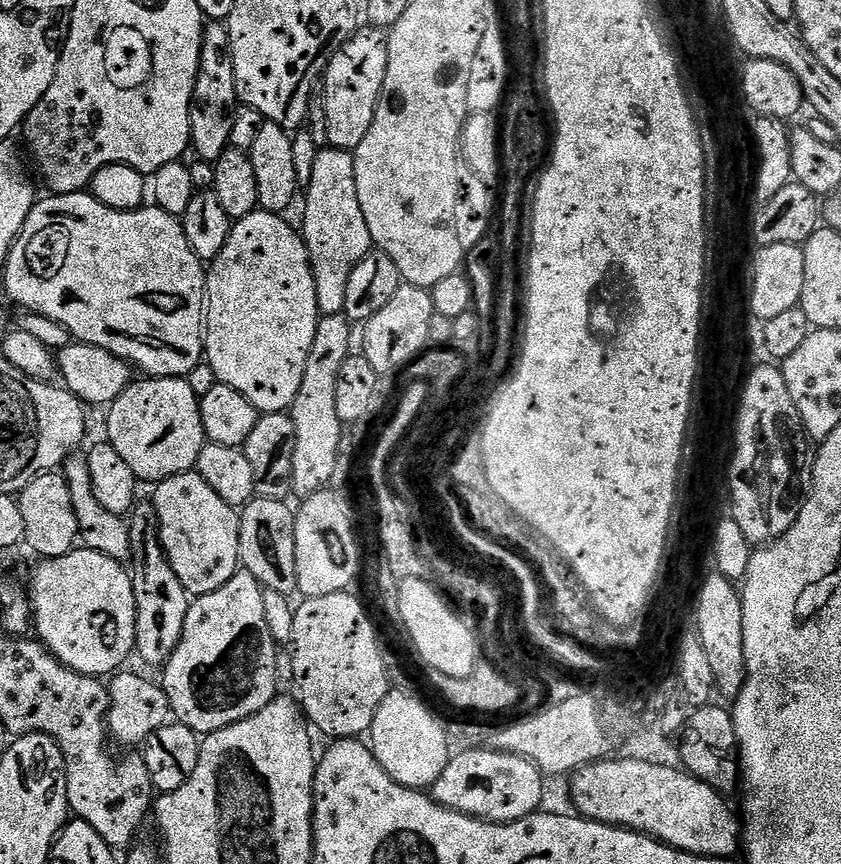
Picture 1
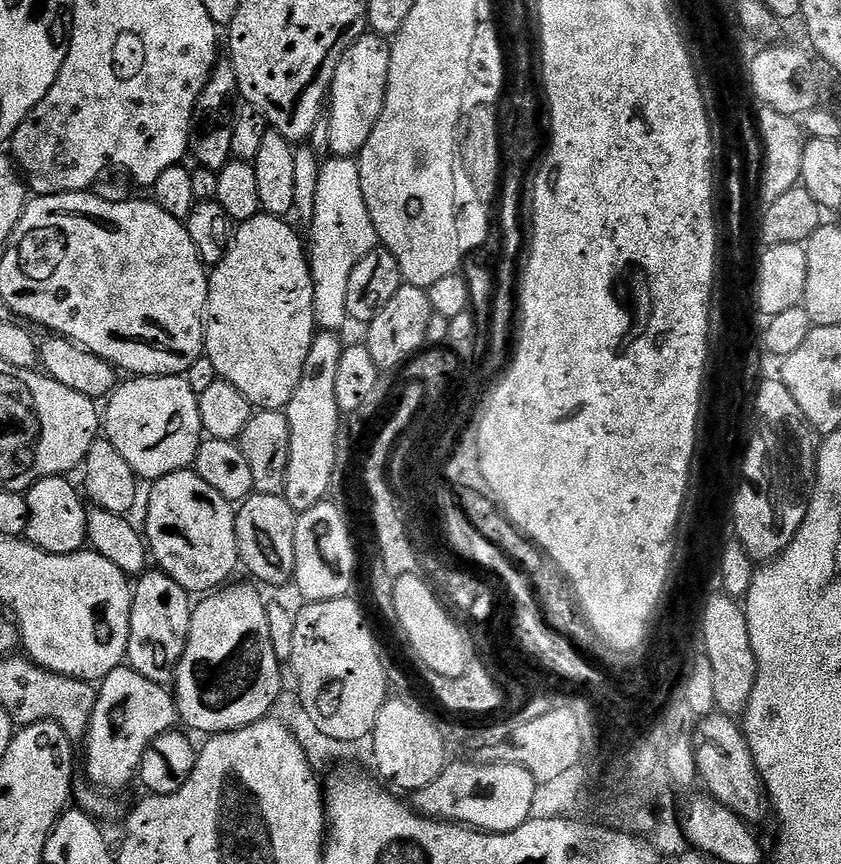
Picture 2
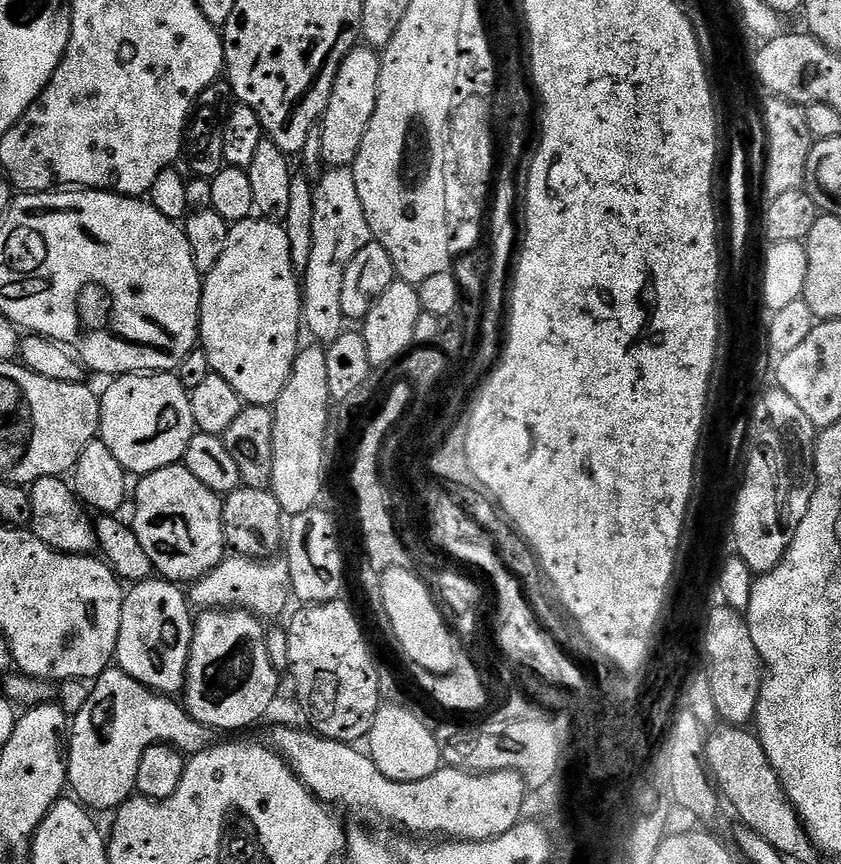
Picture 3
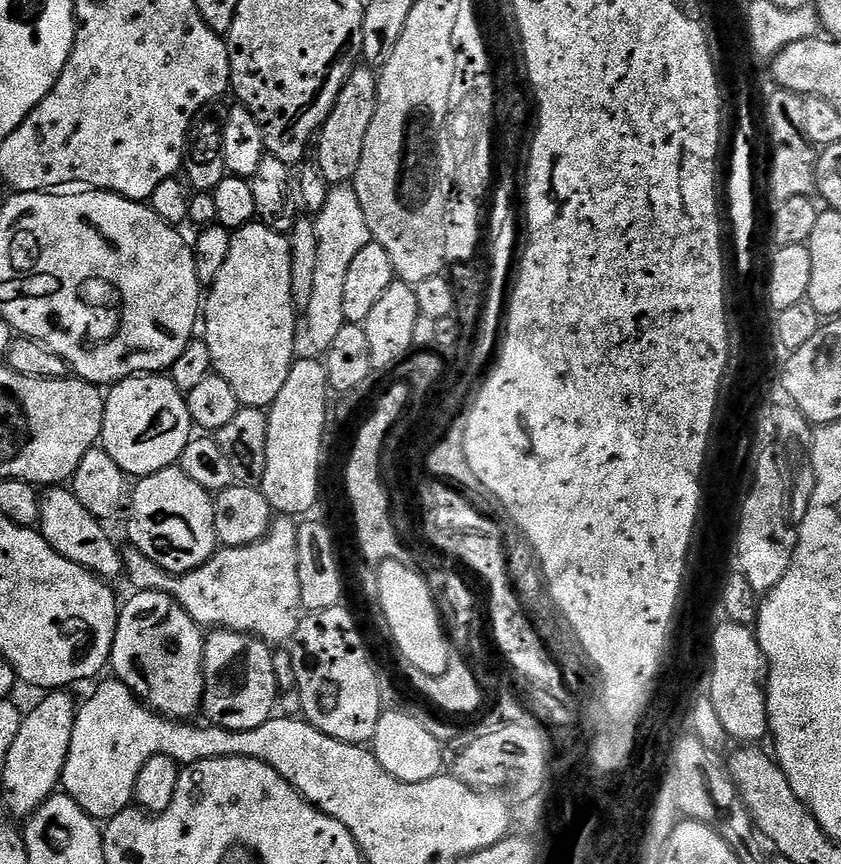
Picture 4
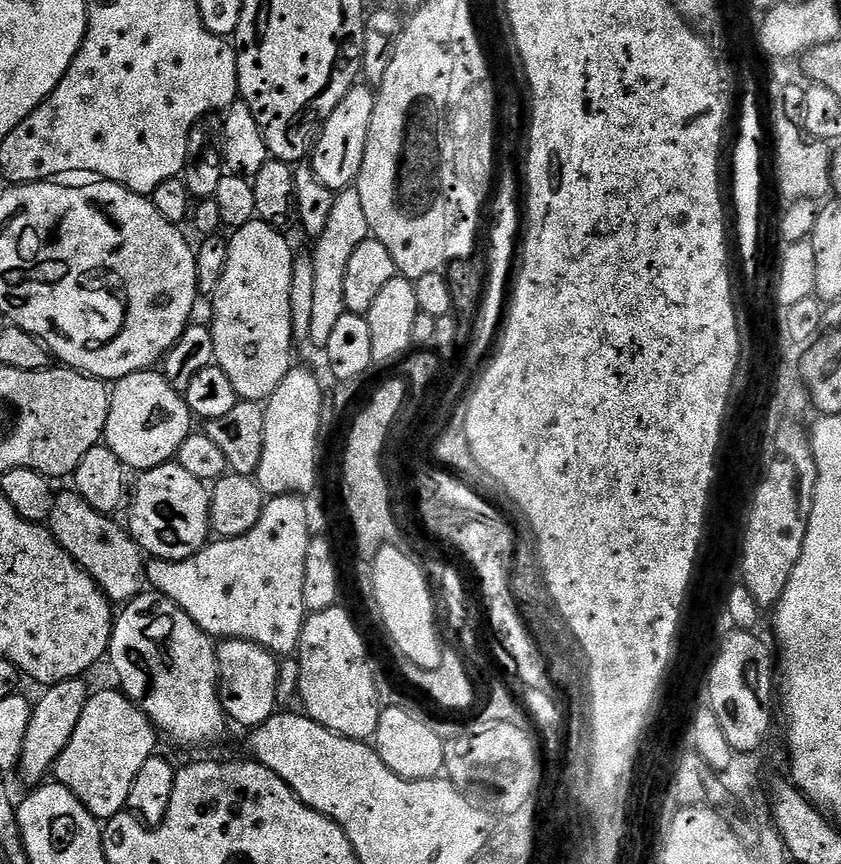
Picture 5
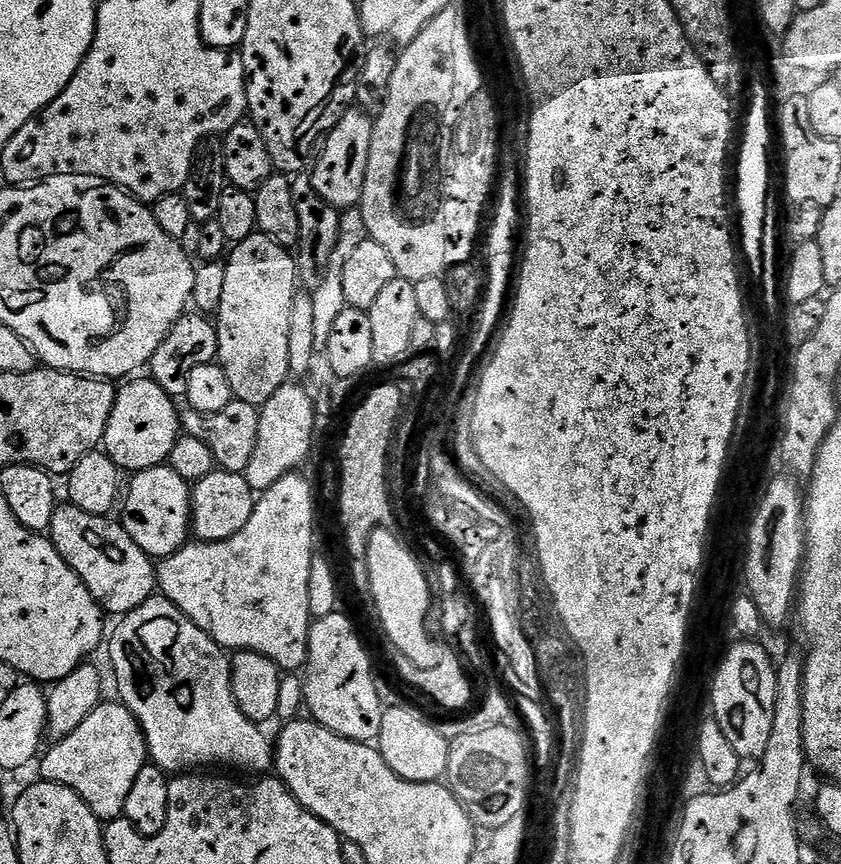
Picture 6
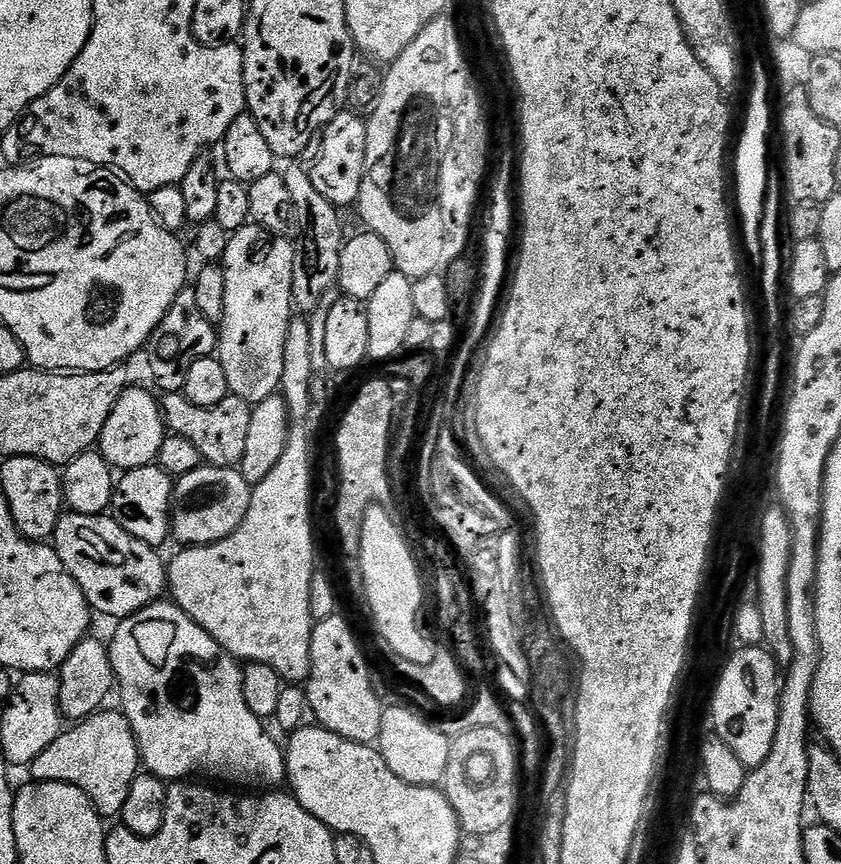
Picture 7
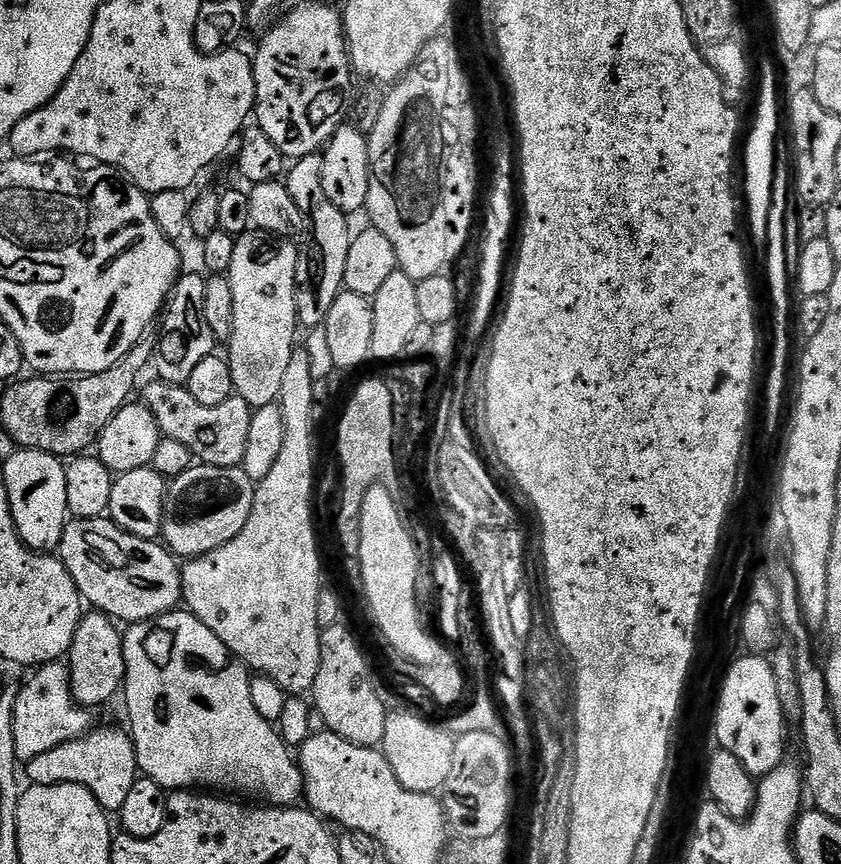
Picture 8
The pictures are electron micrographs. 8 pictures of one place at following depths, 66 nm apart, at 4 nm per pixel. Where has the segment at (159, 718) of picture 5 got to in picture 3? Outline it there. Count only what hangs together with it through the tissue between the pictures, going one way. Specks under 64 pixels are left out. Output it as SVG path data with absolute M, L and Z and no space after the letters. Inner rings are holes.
M149 578L127 589L114 657L119 671L161 694L176 694L183 689L192 645L194 616L188 613L190 600L185 589L183 592L176 584L164 578Z

